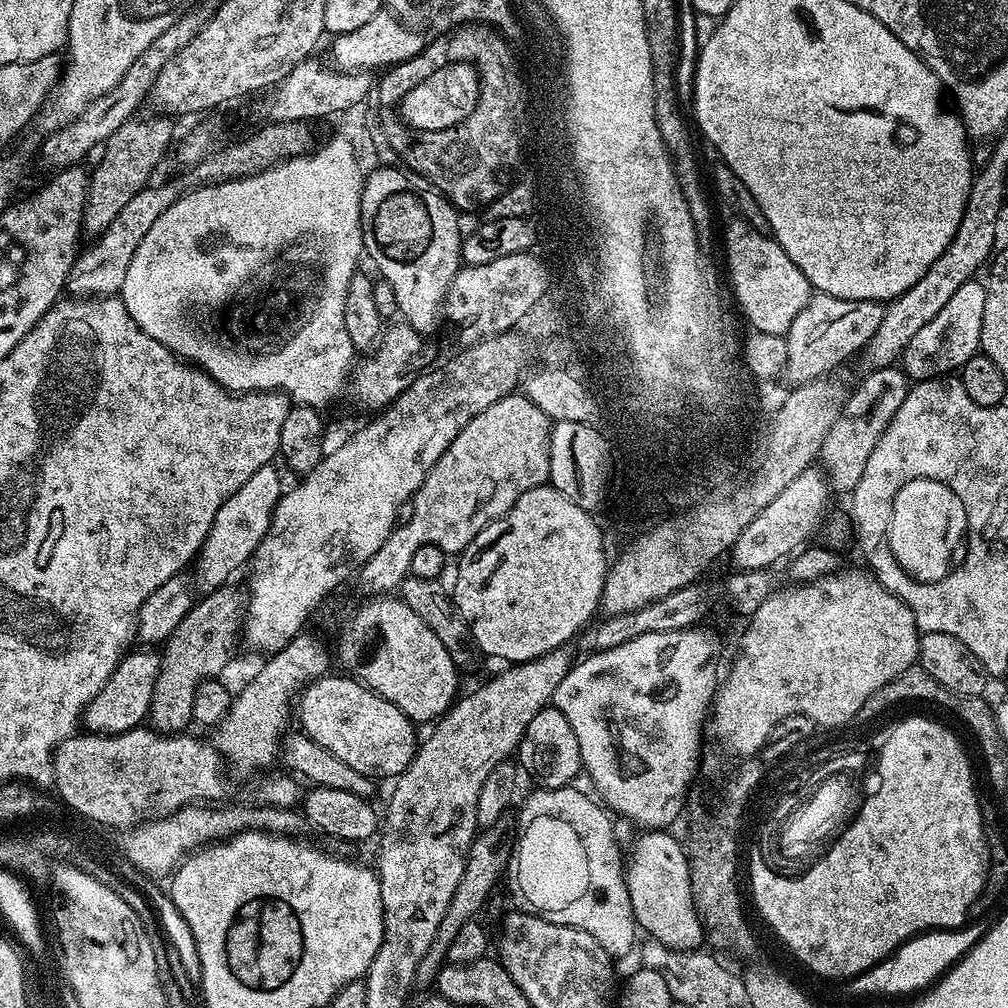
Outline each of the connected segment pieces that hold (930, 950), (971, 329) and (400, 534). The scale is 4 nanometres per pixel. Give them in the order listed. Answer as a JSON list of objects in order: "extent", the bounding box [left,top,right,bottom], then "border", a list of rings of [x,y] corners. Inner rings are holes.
[{"extent":[849,918,989,1000],"border":[[[983,918],[963,929],[933,930],[913,936],[881,963],[849,980],[852,994],[862,1000],[865,996],[910,996],[925,991],[980,941],[989,927],[989,921]]]},{"extent":[900,279,986,381],"border":[[[970,279],[960,286],[938,314],[926,322],[906,344],[900,367],[911,381],[929,380],[957,371],[965,362],[977,355],[980,347],[982,317],[986,306],[986,286]]]},{"extent":[354,394,550,594],"border":[[[509,394],[498,402],[486,406],[450,442],[450,446],[432,464],[431,470],[420,484],[420,489],[413,495],[414,515],[406,525],[396,524],[392,533],[374,550],[374,554],[365,564],[359,565],[354,580],[360,583],[364,594],[392,594],[399,589],[405,576],[409,575],[410,558],[414,558],[414,550],[418,546],[433,544],[442,549],[445,554],[459,554],[491,520],[505,516],[522,498],[522,494],[540,484],[548,484],[548,433],[550,419],[523,394]]]}]

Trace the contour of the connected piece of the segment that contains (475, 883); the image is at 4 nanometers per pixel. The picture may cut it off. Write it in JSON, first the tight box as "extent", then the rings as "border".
{"extent":[415,822,510,985],"border":[[[497,822],[491,827],[483,829],[473,840],[469,847],[468,859],[465,862],[465,870],[462,874],[461,881],[458,882],[457,889],[454,890],[453,900],[442,918],[441,925],[438,926],[436,940],[433,941],[425,956],[418,962],[415,973],[415,983],[435,985],[436,976],[440,973],[441,968],[446,963],[448,947],[450,942],[454,942],[454,934],[462,930],[462,926],[467,920],[475,920],[481,914],[480,907],[488,898],[488,894],[495,888],[496,882],[500,875],[505,875],[506,869],[510,864],[510,840],[504,837],[503,823]]]}

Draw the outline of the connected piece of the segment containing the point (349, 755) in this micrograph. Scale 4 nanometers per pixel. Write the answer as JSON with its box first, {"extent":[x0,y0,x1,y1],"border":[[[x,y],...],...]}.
{"extent":[298,674,417,778],"border":[[[325,674],[307,685],[298,696],[299,727],[318,746],[326,746],[334,758],[342,758],[346,766],[354,766],[358,774],[373,778],[395,778],[405,772],[416,757],[417,725],[394,702],[386,702],[359,679],[348,674]]]}

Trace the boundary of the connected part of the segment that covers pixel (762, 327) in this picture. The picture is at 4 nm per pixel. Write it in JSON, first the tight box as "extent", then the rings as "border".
{"extent":[724,218,814,336],"border":[[[737,218],[724,236],[724,252],[728,255],[728,276],[732,279],[732,292],[740,303],[746,319],[757,332],[784,336],[790,330],[798,310],[814,295],[806,274],[790,262],[786,250],[771,235],[758,233]]]}

